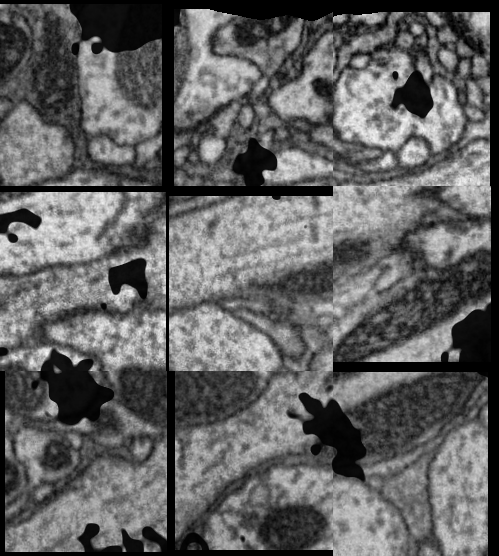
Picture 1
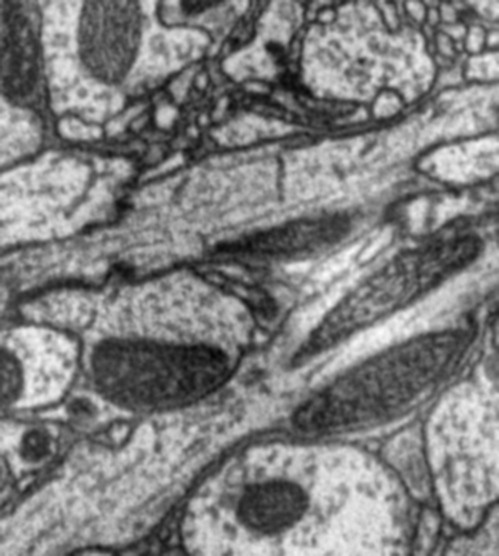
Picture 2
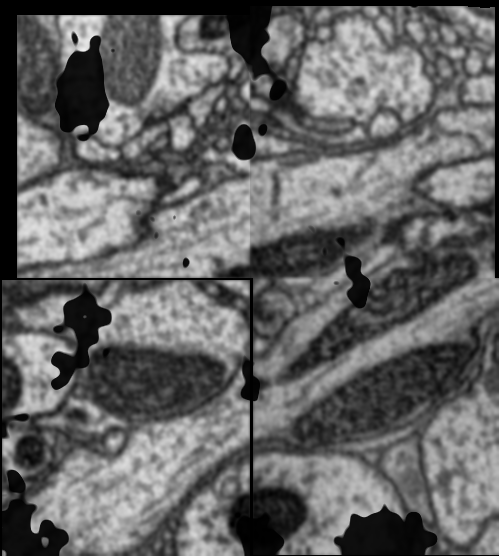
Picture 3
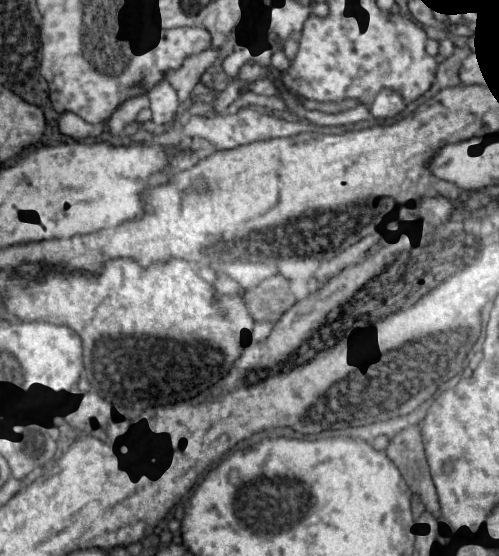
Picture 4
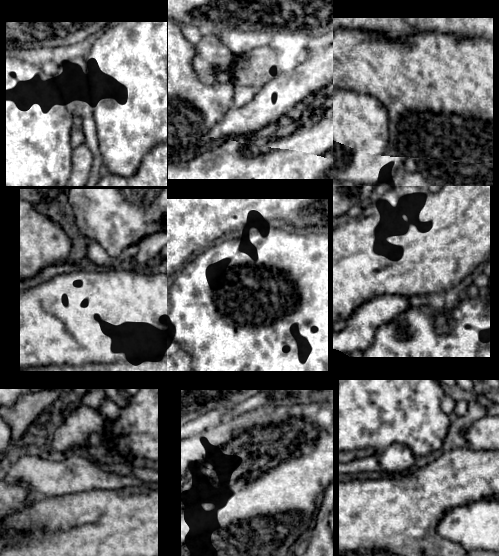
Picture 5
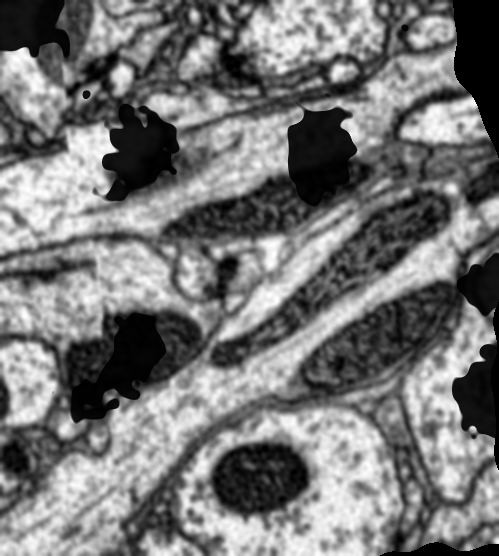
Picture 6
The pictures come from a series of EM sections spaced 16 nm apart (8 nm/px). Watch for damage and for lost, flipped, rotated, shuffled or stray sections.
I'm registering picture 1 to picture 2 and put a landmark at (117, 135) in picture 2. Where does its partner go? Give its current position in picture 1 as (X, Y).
(148, 158)

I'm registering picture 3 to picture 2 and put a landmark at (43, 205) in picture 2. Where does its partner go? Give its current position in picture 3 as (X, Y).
(59, 227)

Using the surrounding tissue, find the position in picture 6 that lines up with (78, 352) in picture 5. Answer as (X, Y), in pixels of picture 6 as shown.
(34, 239)

